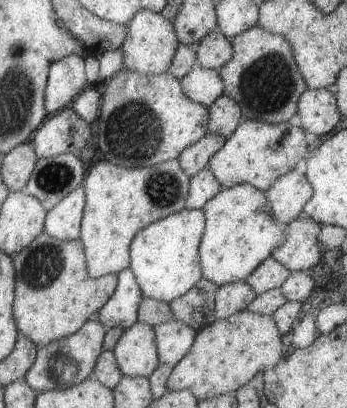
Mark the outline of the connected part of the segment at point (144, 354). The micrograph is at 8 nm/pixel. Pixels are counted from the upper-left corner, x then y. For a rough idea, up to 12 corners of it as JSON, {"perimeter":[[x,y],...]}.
{"perimeter":[[153,328],[123,330],[112,353],[122,376],[147,378],[160,363]]}

